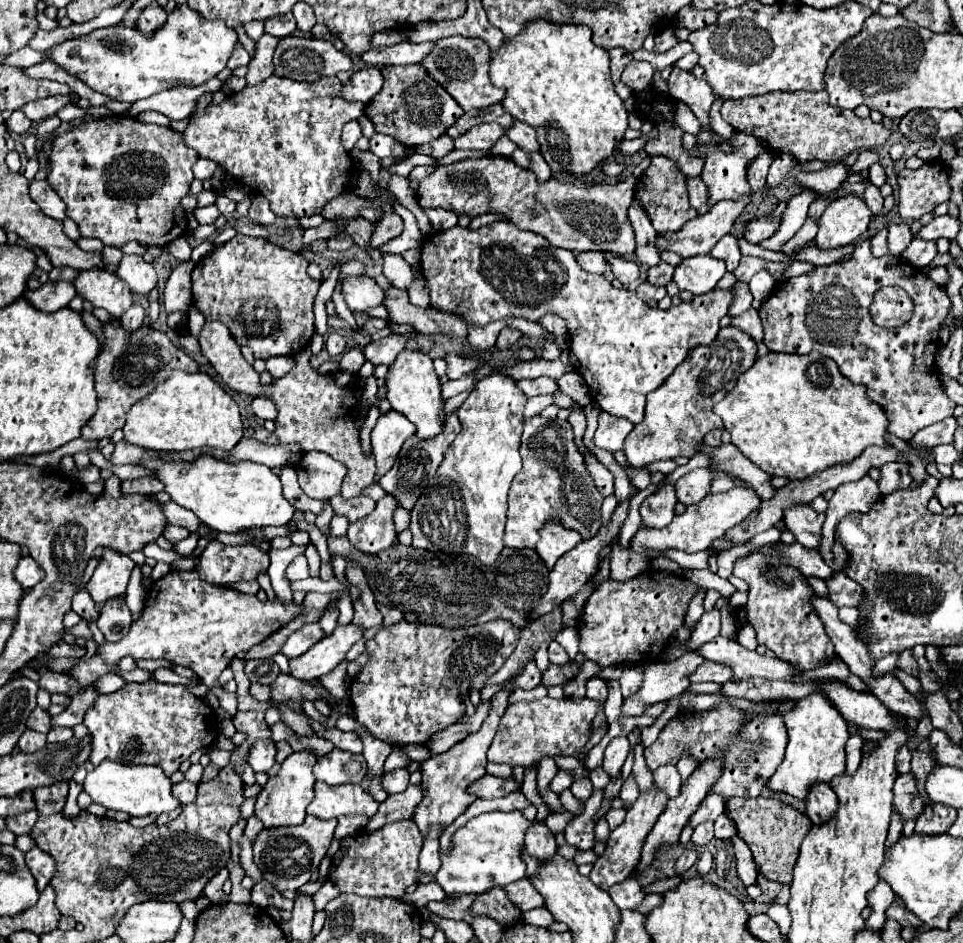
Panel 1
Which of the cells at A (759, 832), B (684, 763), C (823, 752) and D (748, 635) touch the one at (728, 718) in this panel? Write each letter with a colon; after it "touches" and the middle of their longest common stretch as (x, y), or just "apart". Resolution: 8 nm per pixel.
A: touches (742, 797)
B: touches (688, 752)
C: touches (785, 748)
D: apart

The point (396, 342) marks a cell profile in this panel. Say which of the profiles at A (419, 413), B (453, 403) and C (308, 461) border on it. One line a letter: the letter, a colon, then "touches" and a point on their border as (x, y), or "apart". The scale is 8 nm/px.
A: touches (397, 354)
B: apart
C: apart

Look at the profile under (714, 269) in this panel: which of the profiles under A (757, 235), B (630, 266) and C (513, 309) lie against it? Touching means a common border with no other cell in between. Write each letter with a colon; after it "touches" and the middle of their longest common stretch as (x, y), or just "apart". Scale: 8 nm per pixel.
A: apart
B: apart
C: touches (704, 293)

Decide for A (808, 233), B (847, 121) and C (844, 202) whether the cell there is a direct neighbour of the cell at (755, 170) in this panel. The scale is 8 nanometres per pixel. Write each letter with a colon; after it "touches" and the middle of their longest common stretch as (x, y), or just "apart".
A: apart
B: touches (770, 150)
C: apart

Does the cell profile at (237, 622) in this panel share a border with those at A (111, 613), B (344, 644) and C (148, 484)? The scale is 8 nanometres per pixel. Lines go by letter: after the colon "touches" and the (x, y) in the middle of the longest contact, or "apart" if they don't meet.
A: touches (122, 637)
B: apart
C: apart

